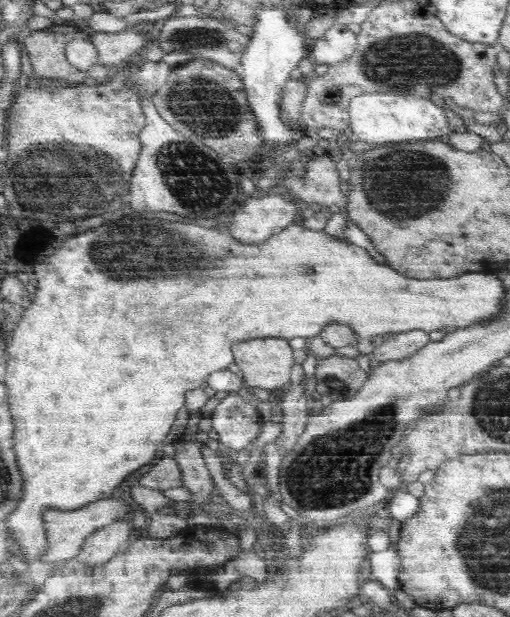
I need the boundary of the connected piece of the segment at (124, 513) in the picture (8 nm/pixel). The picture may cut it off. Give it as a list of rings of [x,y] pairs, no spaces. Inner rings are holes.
[[[102,498],[79,507],[71,511],[56,511],[48,509],[45,516],[47,537],[49,540],[48,552],[39,558],[41,562],[62,562],[64,563],[68,558],[75,557],[82,544],[87,541],[87,538],[94,534],[99,528],[107,527],[112,523],[122,521],[131,513],[132,504],[126,502],[122,498]]]

